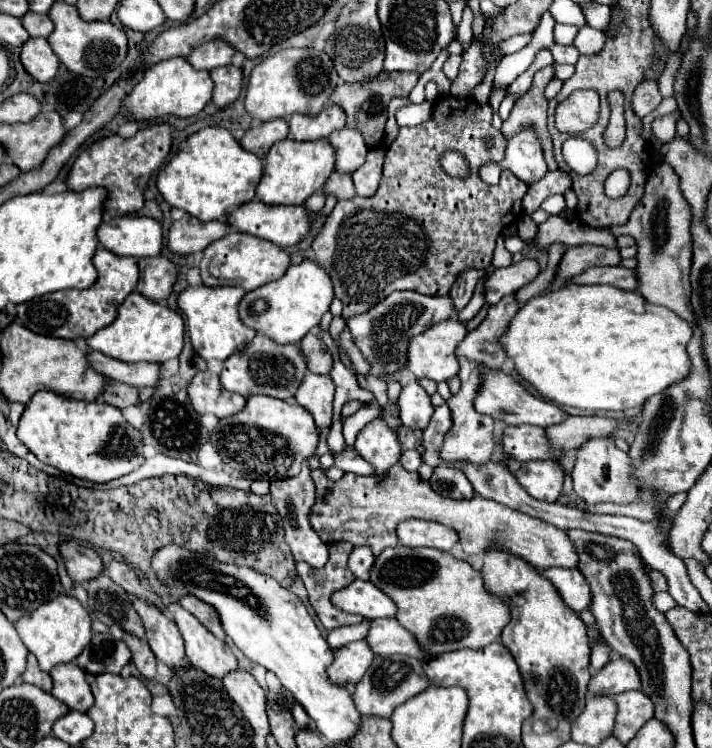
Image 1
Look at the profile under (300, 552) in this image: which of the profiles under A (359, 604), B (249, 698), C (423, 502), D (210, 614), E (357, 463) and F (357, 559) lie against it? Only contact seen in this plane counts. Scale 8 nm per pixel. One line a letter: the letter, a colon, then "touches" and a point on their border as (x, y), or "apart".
A: apart
B: apart
C: touches (310, 510)
D: apart
E: apart
F: apart

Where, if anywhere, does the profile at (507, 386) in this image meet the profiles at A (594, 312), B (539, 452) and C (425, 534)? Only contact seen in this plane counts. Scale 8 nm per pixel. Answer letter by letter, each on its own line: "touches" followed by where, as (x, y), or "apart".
A: touches (545, 399)
B: touches (525, 424)
C: apart

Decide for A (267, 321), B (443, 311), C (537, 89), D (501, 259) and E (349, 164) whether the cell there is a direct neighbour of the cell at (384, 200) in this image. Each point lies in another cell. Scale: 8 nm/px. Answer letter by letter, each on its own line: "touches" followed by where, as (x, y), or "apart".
A: touches (327, 273)
B: touches (393, 291)
C: touches (504, 136)
D: touches (494, 249)
E: apart

